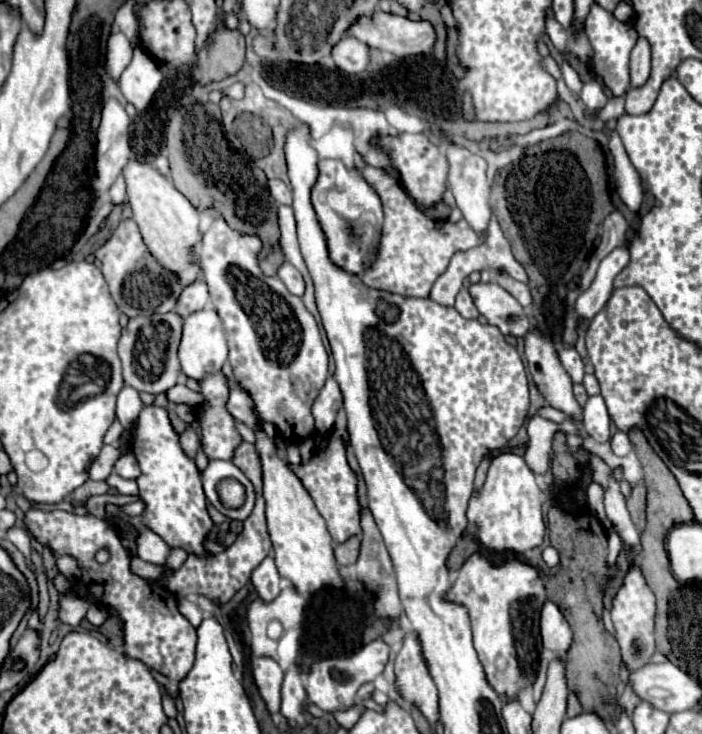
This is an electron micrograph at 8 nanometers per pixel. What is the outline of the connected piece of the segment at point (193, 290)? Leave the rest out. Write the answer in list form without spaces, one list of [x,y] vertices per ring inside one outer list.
[[[198,278],[198,280],[194,280],[192,284],[188,284],[188,286],[182,290],[182,294],[180,294],[180,298],[178,298],[176,312],[178,312],[182,318],[186,318],[188,314],[192,314],[192,312],[196,312],[196,310],[206,308],[208,302],[210,302],[208,286],[206,286],[206,282],[204,282],[202,278]]]

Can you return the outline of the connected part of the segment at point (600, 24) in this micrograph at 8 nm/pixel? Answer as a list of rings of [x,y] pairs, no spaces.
[[[596,2],[592,4],[590,14],[588,14],[584,26],[586,26],[588,40],[590,40],[592,48],[594,48],[594,60],[592,60],[594,72],[598,76],[602,76],[602,80],[606,84],[610,84],[608,88],[614,92],[614,96],[622,96],[630,88],[630,68],[628,68],[628,60],[630,60],[630,50],[634,48],[634,44],[638,40],[638,34],[634,30],[634,26],[628,24],[628,22],[616,20],[612,12],[606,12]]]

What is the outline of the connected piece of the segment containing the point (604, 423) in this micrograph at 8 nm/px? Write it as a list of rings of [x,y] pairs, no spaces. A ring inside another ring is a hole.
[[[590,396],[584,406],[584,430],[598,442],[610,440],[610,416],[602,396]]]

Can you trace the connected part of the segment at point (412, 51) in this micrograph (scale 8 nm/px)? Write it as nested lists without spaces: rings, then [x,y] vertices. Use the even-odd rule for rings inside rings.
[[[378,10],[372,18],[360,18],[348,30],[348,36],[356,36],[358,40],[366,42],[368,46],[378,48],[378,50],[392,52],[398,58],[428,54],[432,50],[432,46],[434,46],[434,28],[432,28],[430,22],[412,22],[408,18],[394,16],[394,14],[386,14],[382,10]]]

